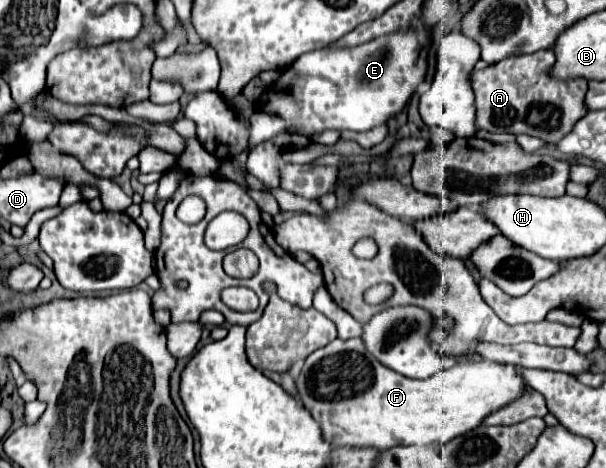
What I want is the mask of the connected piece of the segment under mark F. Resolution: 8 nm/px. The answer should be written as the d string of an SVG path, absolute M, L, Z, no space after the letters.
M334 339L322 349L316 349L306 357L300 375L296 377L296 385L302 397L304 407L314 415L314 419L322 425L322 435L330 441L332 447L378 447L390 449L398 445L432 445L432 443L448 443L450 439L472 431L482 425L486 417L508 407L516 399L520 399L528 387L526 379L506 363L494 361L478 361L478 363L458 363L450 369L442 369L430 379L418 381L402 377L392 369L384 367L370 355L360 339Z

